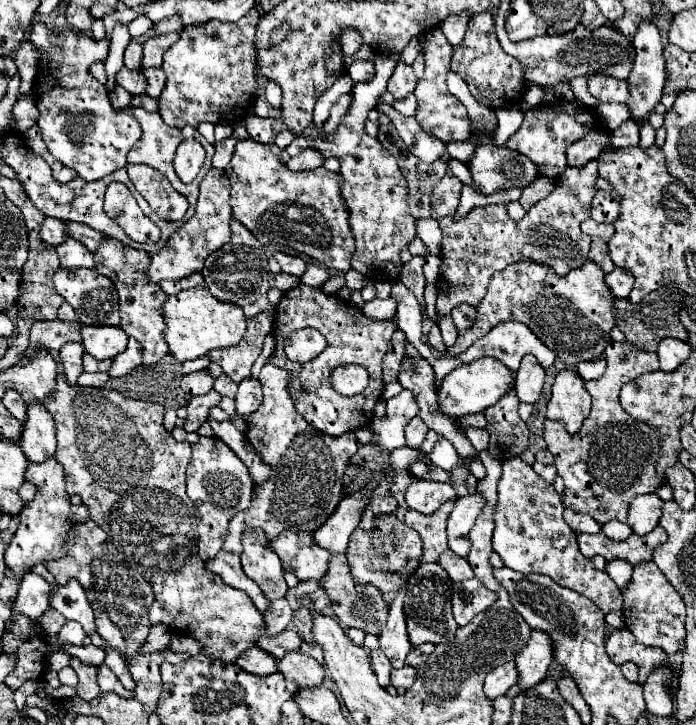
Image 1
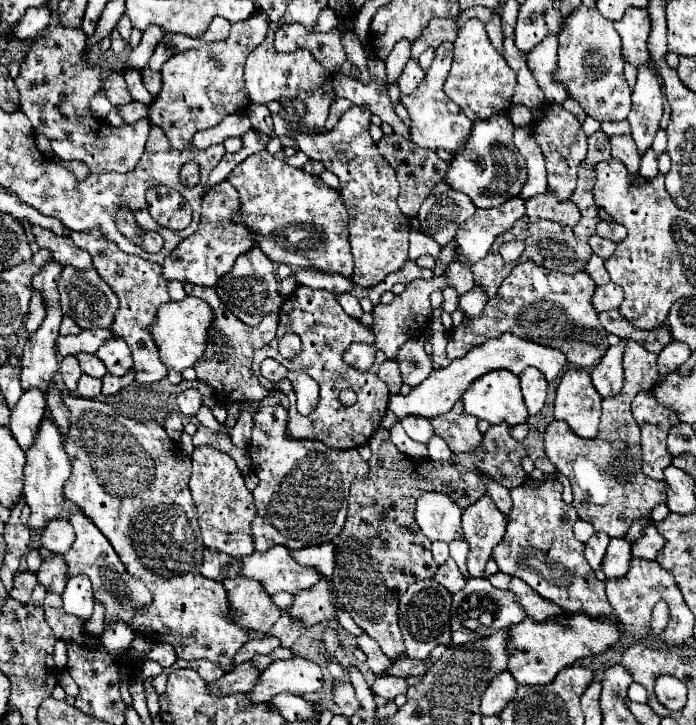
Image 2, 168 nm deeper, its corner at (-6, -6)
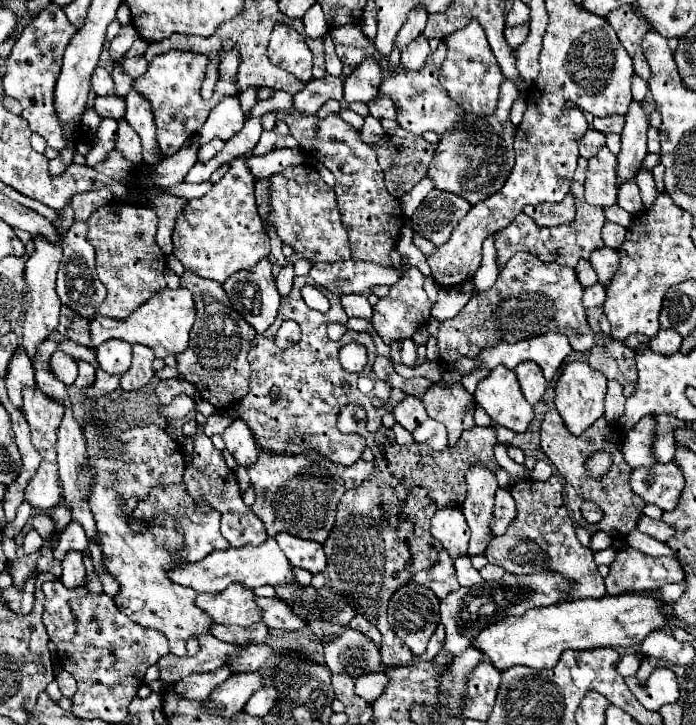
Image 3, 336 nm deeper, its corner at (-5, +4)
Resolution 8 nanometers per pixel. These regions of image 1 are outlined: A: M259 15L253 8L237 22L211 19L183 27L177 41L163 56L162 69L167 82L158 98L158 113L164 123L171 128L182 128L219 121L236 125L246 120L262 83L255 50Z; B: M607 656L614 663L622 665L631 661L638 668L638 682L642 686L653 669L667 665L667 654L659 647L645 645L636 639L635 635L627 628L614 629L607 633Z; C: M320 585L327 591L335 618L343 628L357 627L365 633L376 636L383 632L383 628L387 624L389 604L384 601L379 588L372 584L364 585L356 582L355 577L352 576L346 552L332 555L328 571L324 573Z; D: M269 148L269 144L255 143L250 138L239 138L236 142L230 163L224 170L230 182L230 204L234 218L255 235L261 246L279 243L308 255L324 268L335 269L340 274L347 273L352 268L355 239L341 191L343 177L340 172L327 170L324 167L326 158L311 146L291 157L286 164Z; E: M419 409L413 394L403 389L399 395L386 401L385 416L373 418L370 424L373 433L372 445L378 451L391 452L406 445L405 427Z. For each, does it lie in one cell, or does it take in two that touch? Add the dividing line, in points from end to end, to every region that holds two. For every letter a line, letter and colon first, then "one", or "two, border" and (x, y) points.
A: one
B: one
C: one
D: two, border (286, 163), (293, 170), (323, 166)
E: one

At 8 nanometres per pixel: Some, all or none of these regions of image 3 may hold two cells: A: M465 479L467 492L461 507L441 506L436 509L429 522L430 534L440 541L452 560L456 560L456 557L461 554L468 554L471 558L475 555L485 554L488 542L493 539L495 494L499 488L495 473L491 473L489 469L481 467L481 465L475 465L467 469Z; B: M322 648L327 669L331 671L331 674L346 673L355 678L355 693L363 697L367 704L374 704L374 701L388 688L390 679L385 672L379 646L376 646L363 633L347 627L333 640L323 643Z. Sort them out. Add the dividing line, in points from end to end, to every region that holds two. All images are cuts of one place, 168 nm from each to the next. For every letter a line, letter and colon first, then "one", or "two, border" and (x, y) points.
A: two, border (461, 507), (461, 513), (470, 533), (466, 549), (467, 553)
B: two, border (384, 670), (359, 674), (355, 678)

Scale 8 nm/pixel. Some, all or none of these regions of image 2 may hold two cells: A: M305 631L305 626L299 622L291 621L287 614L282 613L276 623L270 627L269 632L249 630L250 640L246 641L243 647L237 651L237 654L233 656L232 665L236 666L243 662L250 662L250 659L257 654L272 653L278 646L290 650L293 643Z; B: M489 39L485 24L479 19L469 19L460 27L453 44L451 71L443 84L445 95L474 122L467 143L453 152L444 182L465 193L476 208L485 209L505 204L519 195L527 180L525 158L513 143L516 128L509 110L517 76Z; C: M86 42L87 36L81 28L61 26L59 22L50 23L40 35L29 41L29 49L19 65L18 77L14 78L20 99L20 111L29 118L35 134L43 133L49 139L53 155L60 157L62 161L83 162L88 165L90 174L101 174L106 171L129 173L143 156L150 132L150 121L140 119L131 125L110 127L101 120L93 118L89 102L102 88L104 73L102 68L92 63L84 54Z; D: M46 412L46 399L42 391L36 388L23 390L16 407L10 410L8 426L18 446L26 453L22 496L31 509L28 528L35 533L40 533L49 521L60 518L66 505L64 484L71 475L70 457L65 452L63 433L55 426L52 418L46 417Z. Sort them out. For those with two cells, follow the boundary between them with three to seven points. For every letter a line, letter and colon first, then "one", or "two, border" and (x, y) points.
A: two, border (250, 639), (274, 636), (280, 645)
B: two, border (508, 109), (498, 111), (489, 118), (474, 122)
C: one
D: two, border (45, 415), (40, 420), (32, 442), (26, 451)

